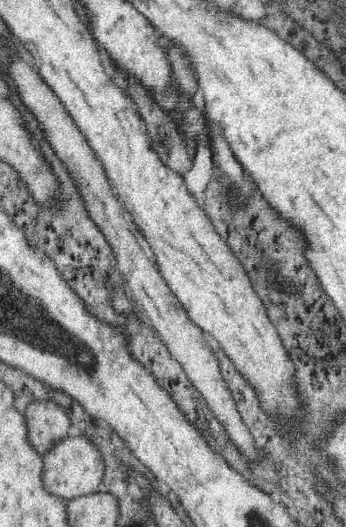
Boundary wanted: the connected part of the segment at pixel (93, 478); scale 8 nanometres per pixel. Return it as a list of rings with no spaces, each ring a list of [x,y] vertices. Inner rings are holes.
[[[86,436],[66,437],[55,443],[42,455],[41,480],[43,488],[56,497],[71,500],[78,496],[100,491],[104,460],[101,453]]]

